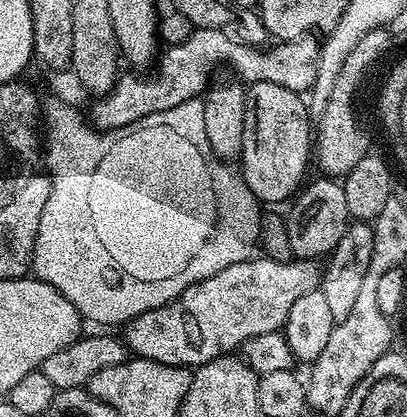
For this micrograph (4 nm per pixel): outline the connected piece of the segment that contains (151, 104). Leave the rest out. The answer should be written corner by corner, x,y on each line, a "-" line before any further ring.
195,28
188,39
179,45
168,45
158,55
157,65
154,67
154,70
156,69
155,74
147,74
151,72
120,73
119,79
117,79
111,91
108,94
96,97
92,101
95,103
91,106
90,125
100,132
127,128
129,124
133,124
145,116
156,114
157,112
165,112
169,108
177,108
177,104
185,104
198,99
208,89
209,83
212,81
212,79
210,80
211,73
222,62
227,66
232,66
235,69
234,77
244,83
252,84
254,82
269,81
273,84
279,84
283,88
291,89
293,93
302,96
306,95
310,91
311,85
317,80
320,43
318,41
314,42
313,39
314,37
308,36
306,38
298,38
292,42
279,42
275,44
272,50
258,50
255,46
246,46
248,44
246,41
236,40
226,30
214,30
213,28
200,30

